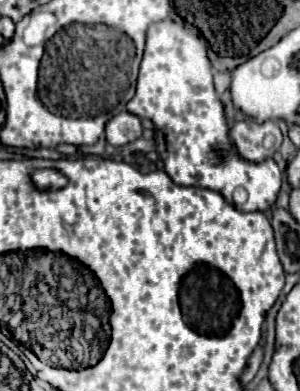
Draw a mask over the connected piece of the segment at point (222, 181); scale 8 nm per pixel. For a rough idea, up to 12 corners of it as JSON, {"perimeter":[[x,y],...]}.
{"perimeter":[[148,28],[128,112],[152,120],[178,186],[248,212],[276,202],[282,170],[228,134],[198,30]]}

